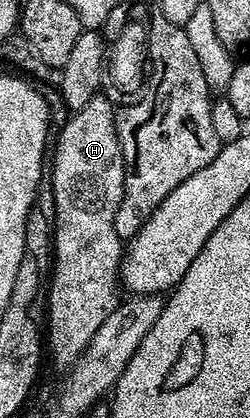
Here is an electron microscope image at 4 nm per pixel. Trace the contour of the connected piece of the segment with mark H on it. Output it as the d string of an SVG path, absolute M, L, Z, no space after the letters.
M99 93L83 109L68 116L65 128L57 139L57 152L51 155L51 175L56 211L56 228L51 251L51 282L47 287L47 343L53 346L53 359L62 369L68 369L84 355L97 330L119 302L119 280L123 258L123 237L115 229L115 217L125 192L127 164L117 136L115 107Z

